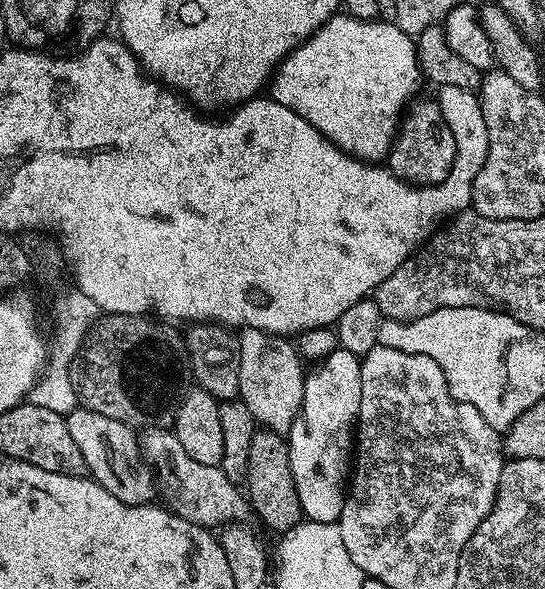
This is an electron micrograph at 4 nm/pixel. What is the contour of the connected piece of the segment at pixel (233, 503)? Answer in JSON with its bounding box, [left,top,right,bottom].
[139,428,252,530]

